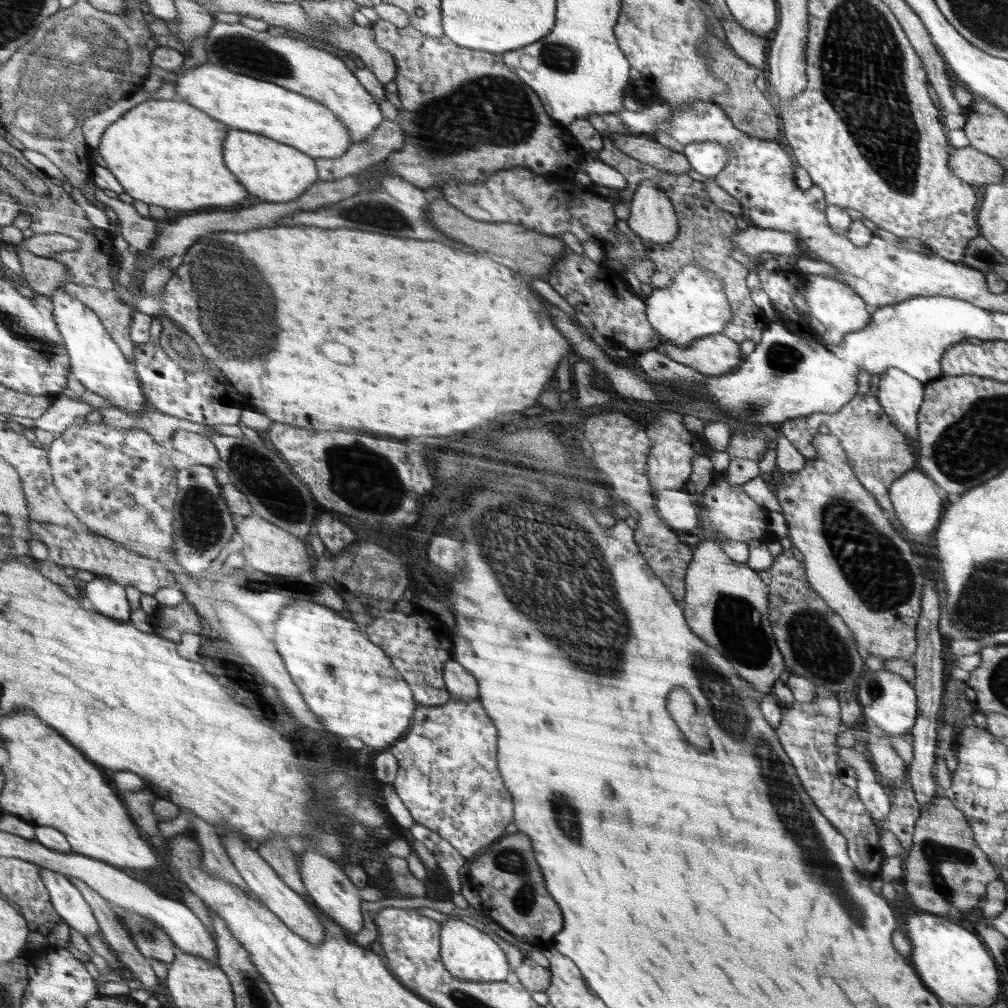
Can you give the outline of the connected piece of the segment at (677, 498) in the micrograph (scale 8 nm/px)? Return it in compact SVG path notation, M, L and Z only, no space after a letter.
M686 489L659 491L657 509L657 515L673 530L694 530L698 526L698 512Z

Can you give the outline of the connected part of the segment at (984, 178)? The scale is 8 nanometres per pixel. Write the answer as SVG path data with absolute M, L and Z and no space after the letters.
M970 145L955 149L949 167L963 181L975 185L1000 184L1006 171L994 157Z

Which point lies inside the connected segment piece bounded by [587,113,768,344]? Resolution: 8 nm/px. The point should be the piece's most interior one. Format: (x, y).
(704, 237)

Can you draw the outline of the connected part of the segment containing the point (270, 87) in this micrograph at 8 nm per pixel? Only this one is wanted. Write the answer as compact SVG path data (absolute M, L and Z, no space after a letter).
M202 64L187 70L184 75L178 75L177 89L179 100L218 116L218 120L226 120L226 124L238 130L293 145L314 158L336 158L344 155L352 146L353 134L349 132L348 125L338 120L337 113L326 108L326 105L292 89L282 88L282 85L240 76L228 68L220 68L218 64Z

